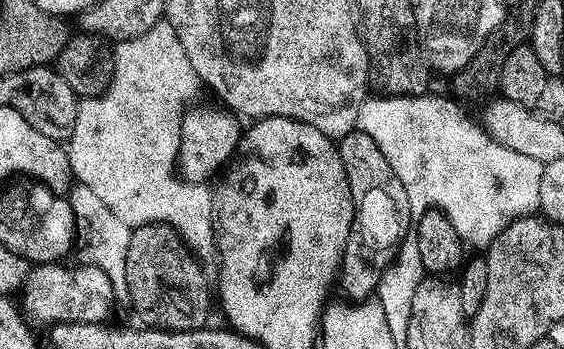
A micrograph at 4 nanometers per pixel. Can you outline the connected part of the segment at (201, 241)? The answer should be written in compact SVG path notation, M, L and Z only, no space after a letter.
M166 19L159 21L157 25L150 27L150 31L146 31L129 41L119 42L112 49L112 75L108 81L107 88L99 96L85 96L80 101L80 110L76 116L72 134L68 136L66 148L68 150L68 165L72 168L73 178L79 184L90 187L90 191L94 191L94 195L98 195L98 199L102 199L102 203L106 203L106 207L110 207L110 211L114 211L114 215L118 215L118 219L122 219L122 223L133 227L137 225L168 225L179 233L180 240L185 246L189 245L197 253L195 256L201 262L203 262L202 260L215 262L217 256L216 232L212 226L213 190L211 188L207 189L209 186L199 181L185 181L178 172L180 128L184 122L186 110L189 108L189 106L187 107L188 100L201 87L202 82L196 76L194 67L190 67L190 59L186 59L186 51L182 51L182 43L178 43L178 35L174 35L174 27L170 27L170 23Z

